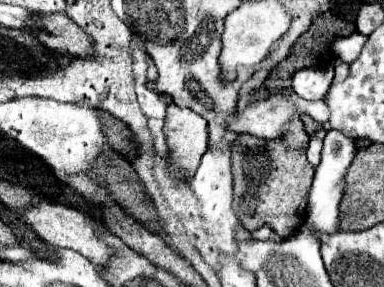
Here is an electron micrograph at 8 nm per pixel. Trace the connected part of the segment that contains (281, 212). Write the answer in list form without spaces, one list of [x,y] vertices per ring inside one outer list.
[[[293,117],[289,121],[285,133],[277,137],[275,141],[263,141],[261,137],[253,137],[249,133],[239,133],[231,147],[231,171],[233,171],[233,211],[237,213],[241,225],[247,231],[255,231],[263,225],[269,225],[279,237],[287,239],[301,227],[305,219],[305,207],[307,207],[307,195],[313,181],[313,167],[309,165],[305,157],[305,149],[309,145],[309,135],[303,129],[301,117]]]

